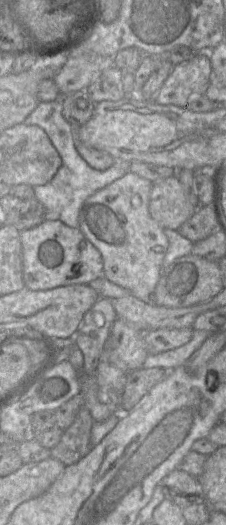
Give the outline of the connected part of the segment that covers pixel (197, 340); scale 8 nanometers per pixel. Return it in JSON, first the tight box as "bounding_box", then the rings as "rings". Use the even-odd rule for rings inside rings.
{"bounding_box":[141,330,210,371],"rings":[[[194,330],[191,340],[183,346],[158,354],[148,354],[141,368],[159,367],[171,371],[178,366],[183,366],[210,334],[205,330]]]}

